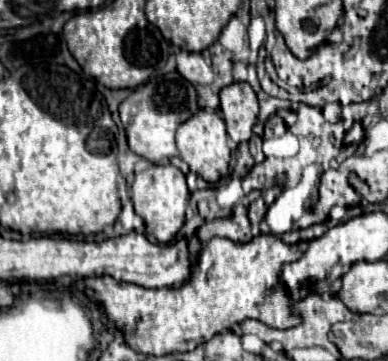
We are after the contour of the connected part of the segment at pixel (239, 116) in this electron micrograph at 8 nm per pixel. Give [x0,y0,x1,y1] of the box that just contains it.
[221,84,259,142]

